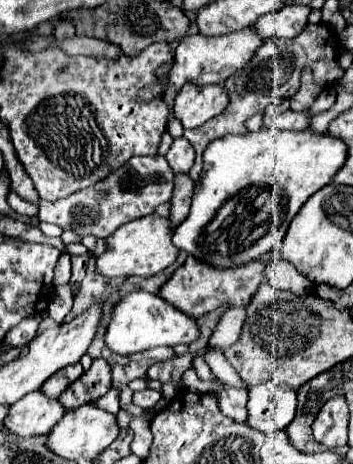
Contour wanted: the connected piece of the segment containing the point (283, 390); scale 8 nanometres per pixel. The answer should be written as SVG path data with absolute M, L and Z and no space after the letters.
M286 384L248 388L248 424L260 432L284 430L296 414L296 392Z

